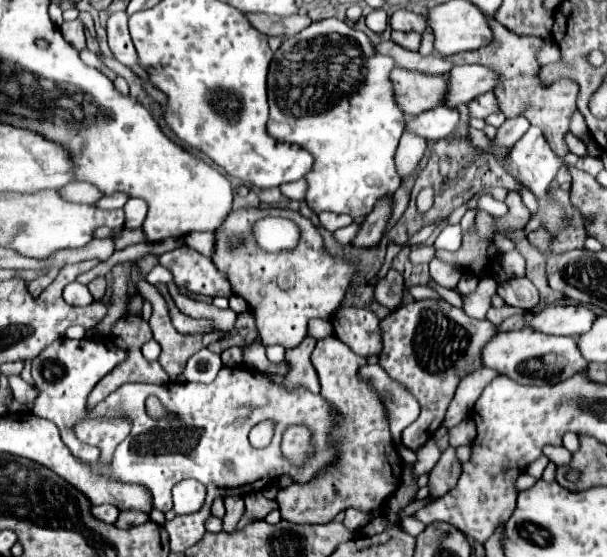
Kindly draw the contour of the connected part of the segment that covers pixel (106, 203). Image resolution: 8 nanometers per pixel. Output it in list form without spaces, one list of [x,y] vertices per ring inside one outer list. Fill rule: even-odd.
[[[112,193],[112,195],[106,195],[100,203],[96,203],[96,205],[100,205],[102,209],[118,209],[118,207],[124,207],[124,203],[128,201],[130,197],[126,195],[126,193]]]

